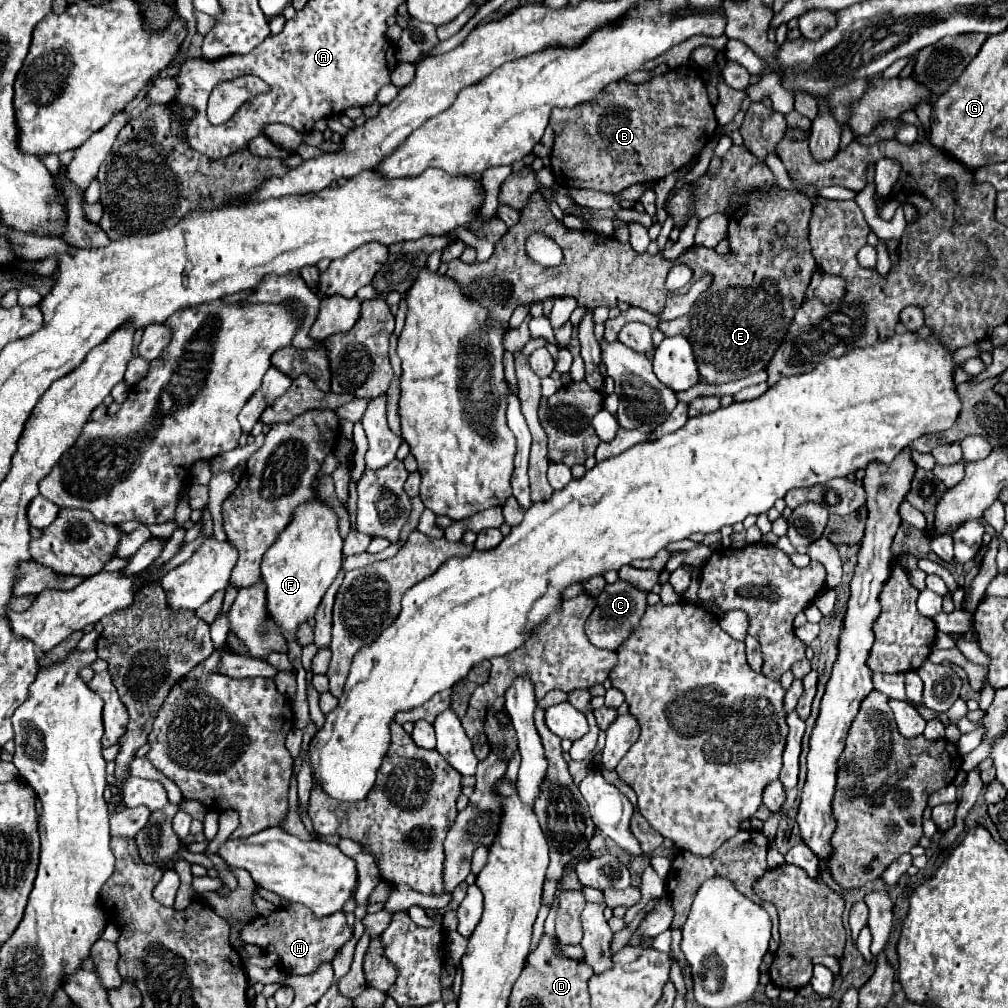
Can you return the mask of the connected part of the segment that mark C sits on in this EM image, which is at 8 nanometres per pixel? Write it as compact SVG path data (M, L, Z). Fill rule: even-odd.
M627 581L607 585L605 591L597 597L597 607L585 623L585 633L591 639L591 643L607 651L617 651L619 645L623 645L627 637L631 637L635 625L639 625L639 621L643 619L643 613L647 611L647 595L647 591L641 591Z

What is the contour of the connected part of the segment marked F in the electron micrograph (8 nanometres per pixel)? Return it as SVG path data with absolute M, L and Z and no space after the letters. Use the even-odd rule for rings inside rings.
M313 499L295 511L293 521L263 557L261 577L267 587L267 611L271 621L275 621L275 625L279 625L279 629L283 631L289 661L295 669L301 667L301 645L297 643L299 625L315 617L323 595L327 593L337 571L341 569L341 549L343 539L337 531L337 515L319 499Z

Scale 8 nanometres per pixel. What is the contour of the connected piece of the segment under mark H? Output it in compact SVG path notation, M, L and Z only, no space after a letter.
M287 905L273 911L269 917L255 917L241 931L245 943L259 945L265 953L279 955L279 969L293 975L309 975L323 961L333 961L335 951L343 947L353 937L351 929L345 923L345 913L333 913L331 917L317 919L305 905Z

